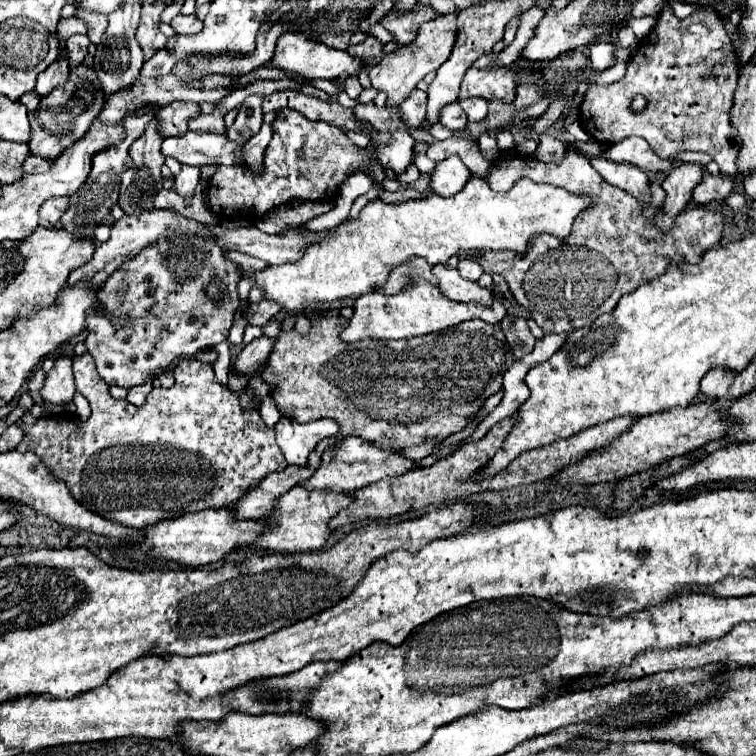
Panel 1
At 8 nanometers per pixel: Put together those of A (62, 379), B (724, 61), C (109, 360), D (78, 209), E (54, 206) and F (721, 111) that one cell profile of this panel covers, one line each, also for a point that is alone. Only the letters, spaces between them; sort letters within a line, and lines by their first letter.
A
B F
C
D
E

